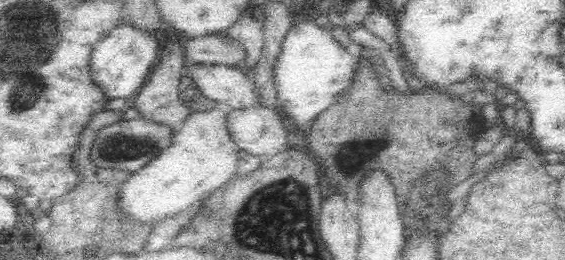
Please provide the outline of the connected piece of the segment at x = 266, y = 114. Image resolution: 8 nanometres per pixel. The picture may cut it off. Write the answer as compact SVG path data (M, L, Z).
M257 106L248 109L233 109L229 114L229 133L233 140L242 150L258 157L265 154L272 157L290 146L287 130L290 124L290 118L285 118L275 107Z

